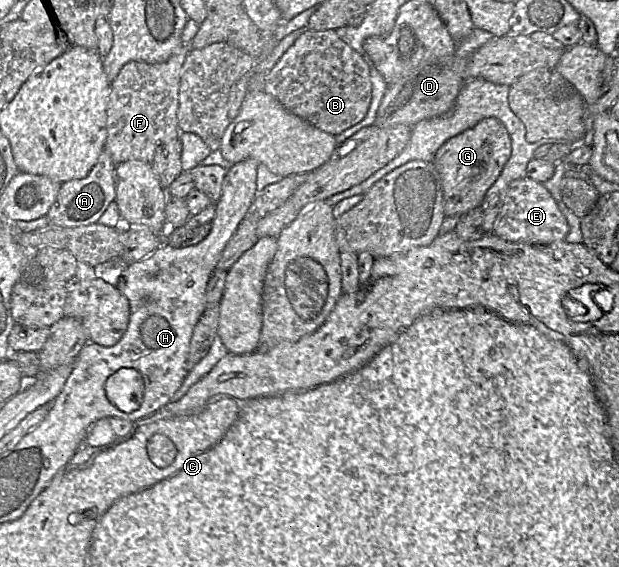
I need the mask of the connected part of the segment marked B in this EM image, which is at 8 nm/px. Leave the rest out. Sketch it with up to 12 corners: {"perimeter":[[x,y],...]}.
{"perimeter":[[307,30],[263,91],[336,136],[372,86],[335,30]]}

